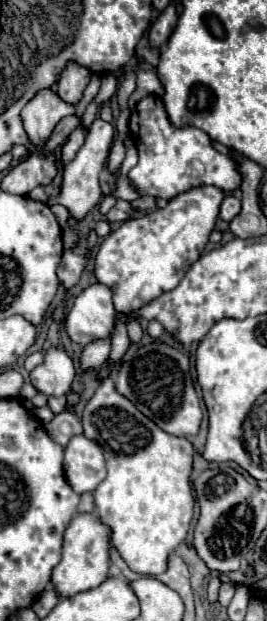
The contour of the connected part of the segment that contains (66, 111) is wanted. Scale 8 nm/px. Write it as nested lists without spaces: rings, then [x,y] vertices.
[[[51,89],[39,91],[21,111],[23,117],[23,127],[29,135],[29,143],[35,143],[35,147],[43,147],[47,139],[51,137],[51,131],[55,125],[67,117],[73,115],[75,107],[63,103],[57,93]]]

